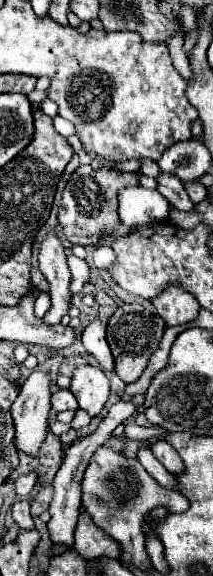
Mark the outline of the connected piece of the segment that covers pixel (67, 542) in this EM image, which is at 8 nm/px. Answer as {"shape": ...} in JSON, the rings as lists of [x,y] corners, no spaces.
{"shape":[[[136,394],[136,396],[134,396],[134,402],[118,402],[118,404],[114,404],[114,406],[110,408],[108,416],[104,418],[104,422],[98,426],[98,430],[96,430],[94,434],[90,434],[88,438],[76,442],[76,444],[66,452],[64,462],[60,464],[60,470],[58,470],[56,476],[54,476],[54,498],[52,498],[50,508],[48,508],[50,514],[52,514],[50,522],[48,522],[48,532],[50,532],[50,542],[52,542],[52,544],[62,544],[62,546],[72,546],[72,544],[74,544],[74,530],[76,530],[76,522],[78,522],[80,496],[82,496],[82,492],[80,492],[80,480],[82,480],[82,476],[84,476],[84,470],[86,470],[86,466],[88,466],[94,450],[96,450],[98,446],[102,446],[102,444],[112,436],[112,430],[114,430],[118,424],[126,422],[126,420],[136,412],[136,406],[142,404],[142,402],[144,402],[144,396],[142,396],[142,394]]]}

